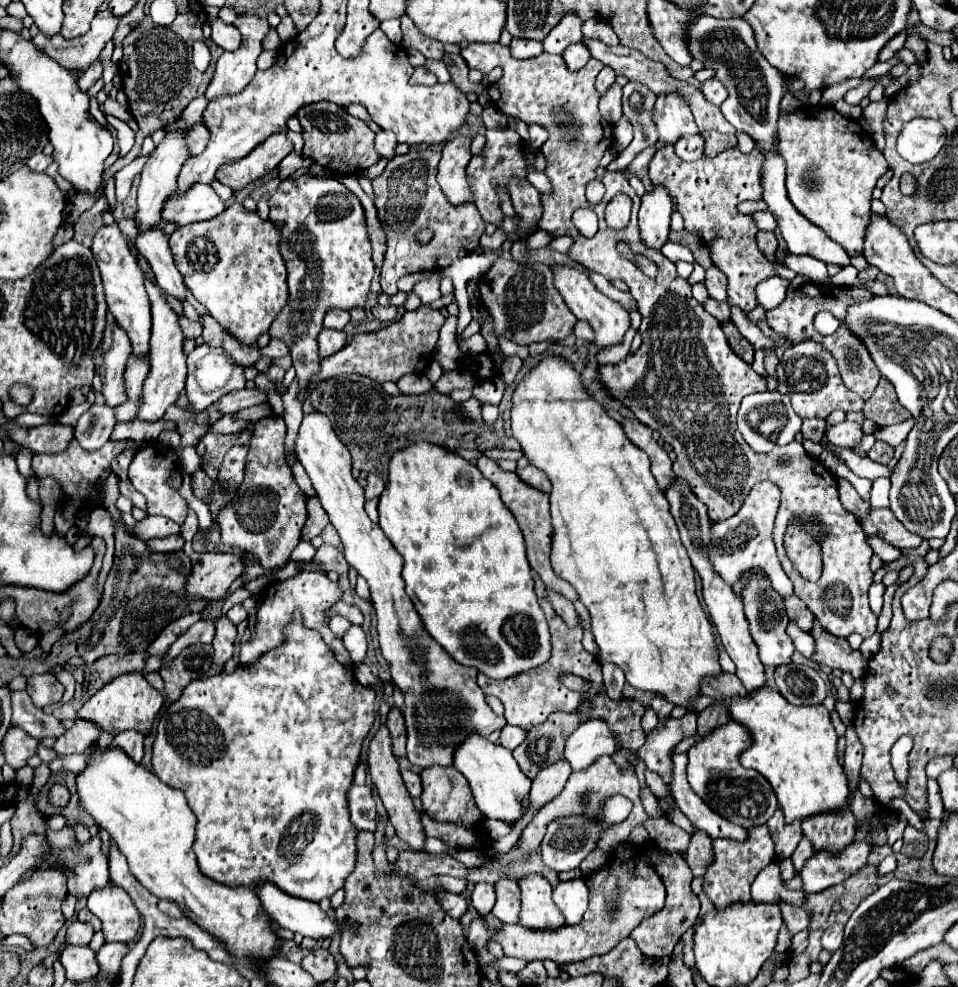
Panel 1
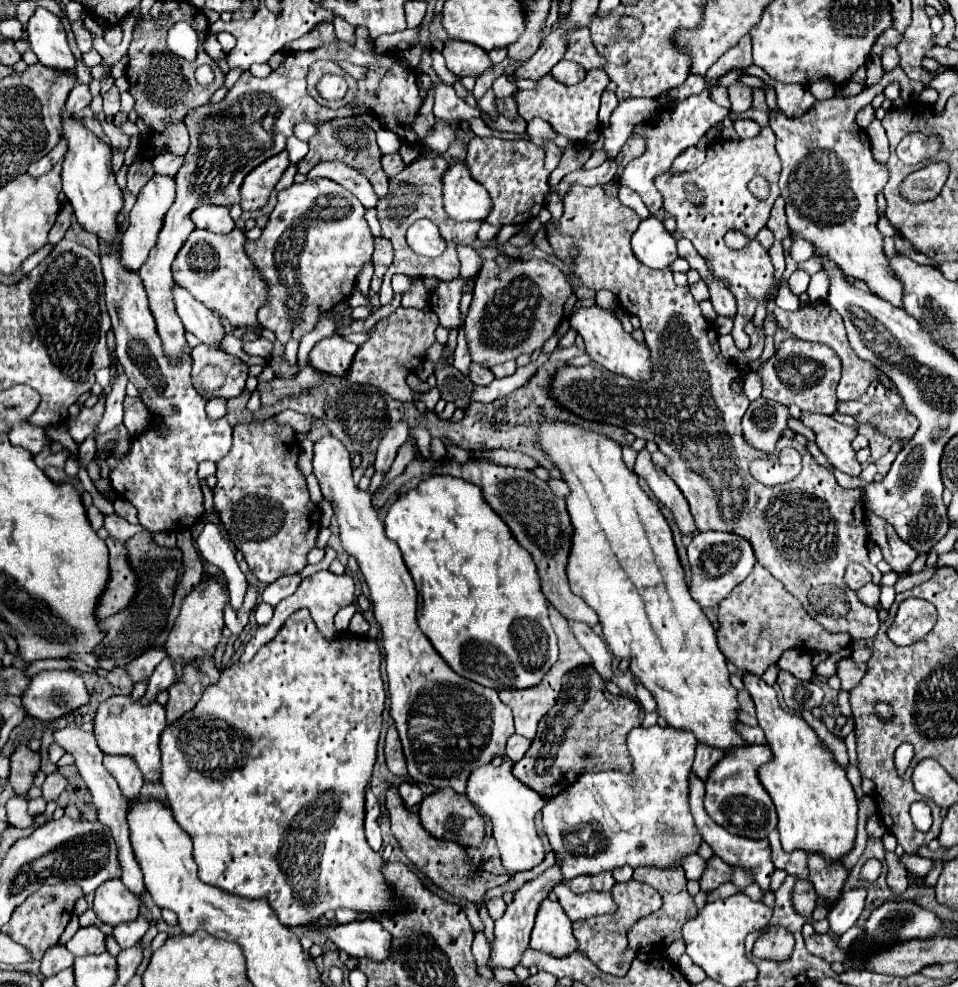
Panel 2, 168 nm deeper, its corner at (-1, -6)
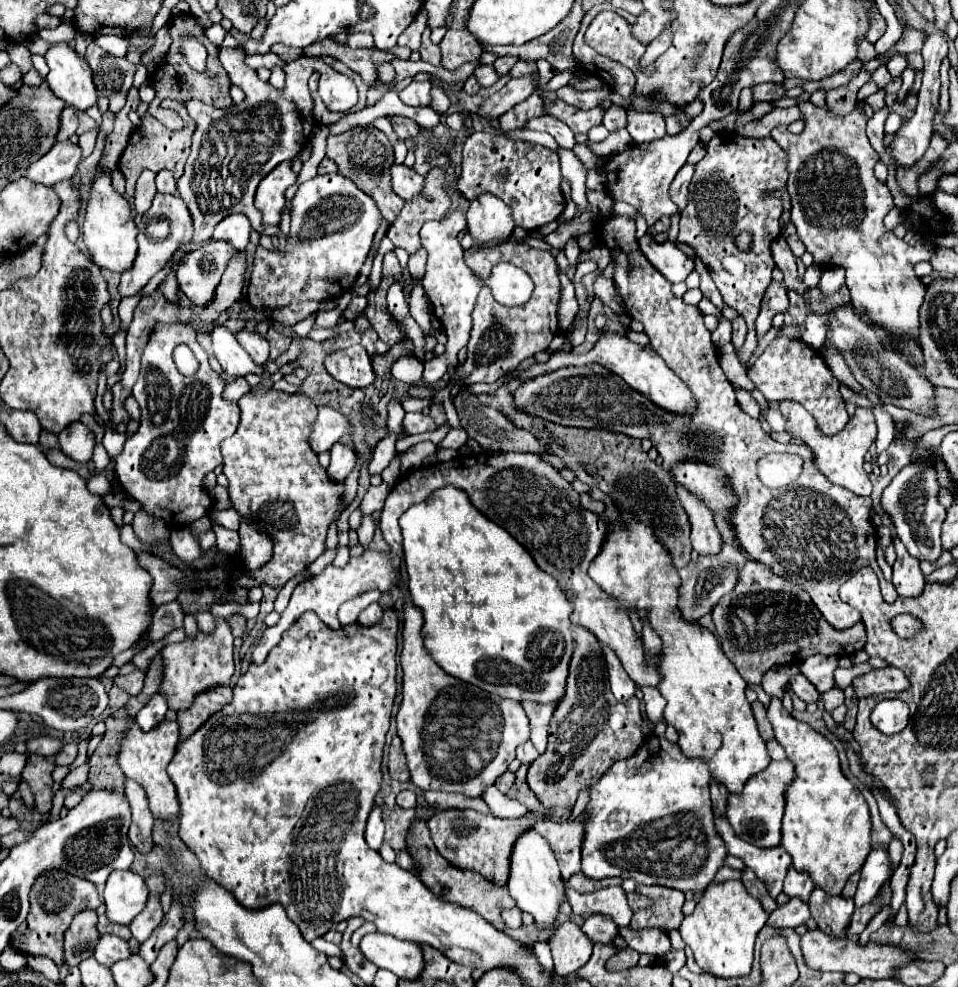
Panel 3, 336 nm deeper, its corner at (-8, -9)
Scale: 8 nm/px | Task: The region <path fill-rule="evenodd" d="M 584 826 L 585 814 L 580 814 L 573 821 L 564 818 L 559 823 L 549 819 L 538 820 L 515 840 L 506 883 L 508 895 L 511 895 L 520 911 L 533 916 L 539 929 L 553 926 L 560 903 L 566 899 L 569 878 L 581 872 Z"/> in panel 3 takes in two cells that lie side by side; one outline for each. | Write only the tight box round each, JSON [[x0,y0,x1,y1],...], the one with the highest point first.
[[532,814,585,885],[506,828,566,929]]

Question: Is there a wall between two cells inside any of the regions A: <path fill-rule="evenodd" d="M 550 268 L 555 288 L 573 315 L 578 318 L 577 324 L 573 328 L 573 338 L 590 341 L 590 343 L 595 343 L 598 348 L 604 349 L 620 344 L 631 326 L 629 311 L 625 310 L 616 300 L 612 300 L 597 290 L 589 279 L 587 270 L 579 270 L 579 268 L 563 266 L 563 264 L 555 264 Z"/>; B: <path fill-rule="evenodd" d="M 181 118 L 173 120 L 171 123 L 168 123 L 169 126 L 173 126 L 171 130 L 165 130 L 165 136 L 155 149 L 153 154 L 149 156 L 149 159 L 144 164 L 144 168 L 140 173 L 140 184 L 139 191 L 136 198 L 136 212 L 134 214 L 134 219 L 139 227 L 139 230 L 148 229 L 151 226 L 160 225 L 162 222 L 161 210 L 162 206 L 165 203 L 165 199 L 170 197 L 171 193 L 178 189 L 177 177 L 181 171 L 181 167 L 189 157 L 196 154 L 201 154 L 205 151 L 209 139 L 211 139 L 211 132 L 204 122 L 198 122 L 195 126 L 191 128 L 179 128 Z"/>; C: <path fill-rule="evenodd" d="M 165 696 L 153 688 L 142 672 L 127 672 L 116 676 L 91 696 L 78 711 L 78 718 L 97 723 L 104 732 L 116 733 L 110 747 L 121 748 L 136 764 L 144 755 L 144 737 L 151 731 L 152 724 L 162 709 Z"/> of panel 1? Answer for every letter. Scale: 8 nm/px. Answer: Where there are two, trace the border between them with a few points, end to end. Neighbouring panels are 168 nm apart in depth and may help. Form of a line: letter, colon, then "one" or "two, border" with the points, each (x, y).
A: two, border (578, 320), (584, 319), (591, 326), (594, 331), (594, 342)
B: two, border (191, 129), (187, 139), (187, 147), (191, 155)
C: two, border (116, 733), (131, 728), (141, 731), (145, 735)

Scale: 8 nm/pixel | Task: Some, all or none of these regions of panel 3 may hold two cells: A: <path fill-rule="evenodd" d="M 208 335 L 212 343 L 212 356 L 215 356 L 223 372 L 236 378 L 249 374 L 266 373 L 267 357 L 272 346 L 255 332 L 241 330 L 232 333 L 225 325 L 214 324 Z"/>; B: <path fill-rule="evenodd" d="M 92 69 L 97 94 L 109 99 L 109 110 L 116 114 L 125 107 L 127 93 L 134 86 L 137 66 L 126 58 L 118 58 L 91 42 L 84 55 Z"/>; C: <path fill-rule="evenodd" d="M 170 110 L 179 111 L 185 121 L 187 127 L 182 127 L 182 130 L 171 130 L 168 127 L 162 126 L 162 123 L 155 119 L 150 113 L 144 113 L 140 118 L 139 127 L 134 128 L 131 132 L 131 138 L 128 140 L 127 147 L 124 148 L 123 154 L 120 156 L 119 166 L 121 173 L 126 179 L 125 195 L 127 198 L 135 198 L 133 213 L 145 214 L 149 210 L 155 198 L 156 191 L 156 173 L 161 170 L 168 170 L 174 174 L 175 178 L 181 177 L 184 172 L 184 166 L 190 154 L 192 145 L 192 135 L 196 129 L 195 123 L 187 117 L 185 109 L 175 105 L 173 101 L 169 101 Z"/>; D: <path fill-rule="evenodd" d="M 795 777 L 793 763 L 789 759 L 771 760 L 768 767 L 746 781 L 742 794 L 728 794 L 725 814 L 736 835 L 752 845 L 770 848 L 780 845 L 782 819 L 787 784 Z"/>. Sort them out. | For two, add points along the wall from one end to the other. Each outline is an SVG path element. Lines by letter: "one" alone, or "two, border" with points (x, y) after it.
A: two, border (235, 335), (239, 345), (250, 358), (265, 367)
B: one
C: two, border (155, 174), (151, 170), (146, 169), (136, 178), (133, 189), (134, 196)
D: one

